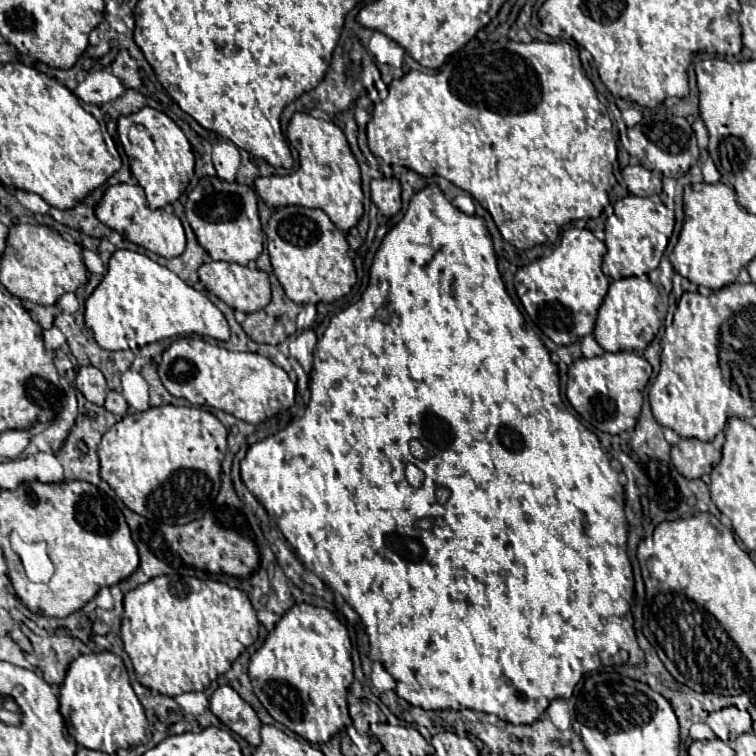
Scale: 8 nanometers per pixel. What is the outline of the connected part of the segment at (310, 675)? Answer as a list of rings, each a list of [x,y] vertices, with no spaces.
[[[293,605],[249,663],[253,691],[269,715],[309,743],[327,743],[335,733],[352,724],[347,691],[353,683],[351,639],[347,627],[323,607]]]

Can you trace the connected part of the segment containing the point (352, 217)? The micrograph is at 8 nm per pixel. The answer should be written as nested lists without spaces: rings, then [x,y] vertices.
[[[295,113],[289,121],[286,136],[291,147],[299,151],[299,169],[293,175],[257,177],[255,189],[259,197],[269,207],[301,205],[323,209],[329,219],[347,233],[363,215],[363,191],[359,165],[343,131],[331,121],[315,119],[309,113]]]

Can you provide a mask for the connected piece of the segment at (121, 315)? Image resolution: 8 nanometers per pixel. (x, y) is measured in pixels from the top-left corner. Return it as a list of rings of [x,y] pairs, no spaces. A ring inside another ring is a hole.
[[[115,251],[107,273],[85,303],[85,323],[105,350],[135,350],[175,335],[201,335],[229,341],[229,325],[207,295],[195,291],[167,267],[135,251]]]

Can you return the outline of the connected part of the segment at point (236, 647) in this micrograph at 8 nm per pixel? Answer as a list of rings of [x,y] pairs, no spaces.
[[[163,575],[125,593],[125,613],[121,639],[129,653],[137,681],[161,695],[175,697],[185,691],[205,691],[211,681],[227,673],[233,661],[259,637],[259,621],[245,591],[227,587],[225,583],[197,577]]]

